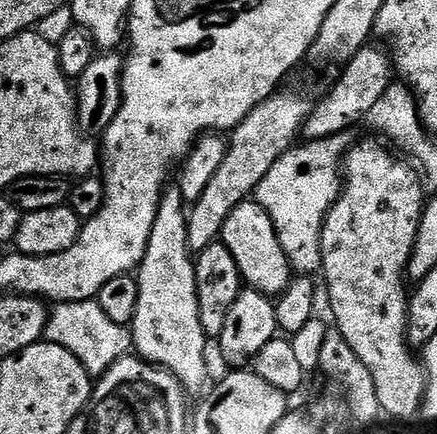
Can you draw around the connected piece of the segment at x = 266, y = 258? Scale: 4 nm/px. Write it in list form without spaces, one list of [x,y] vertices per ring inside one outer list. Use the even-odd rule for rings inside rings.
[[[255,201],[238,205],[223,225],[220,242],[231,249],[231,257],[235,257],[235,265],[239,265],[239,273],[246,288],[270,297],[285,294],[295,278],[295,272],[287,253],[283,253],[283,245],[279,245],[279,233],[275,233],[275,225],[267,209],[263,209]]]

